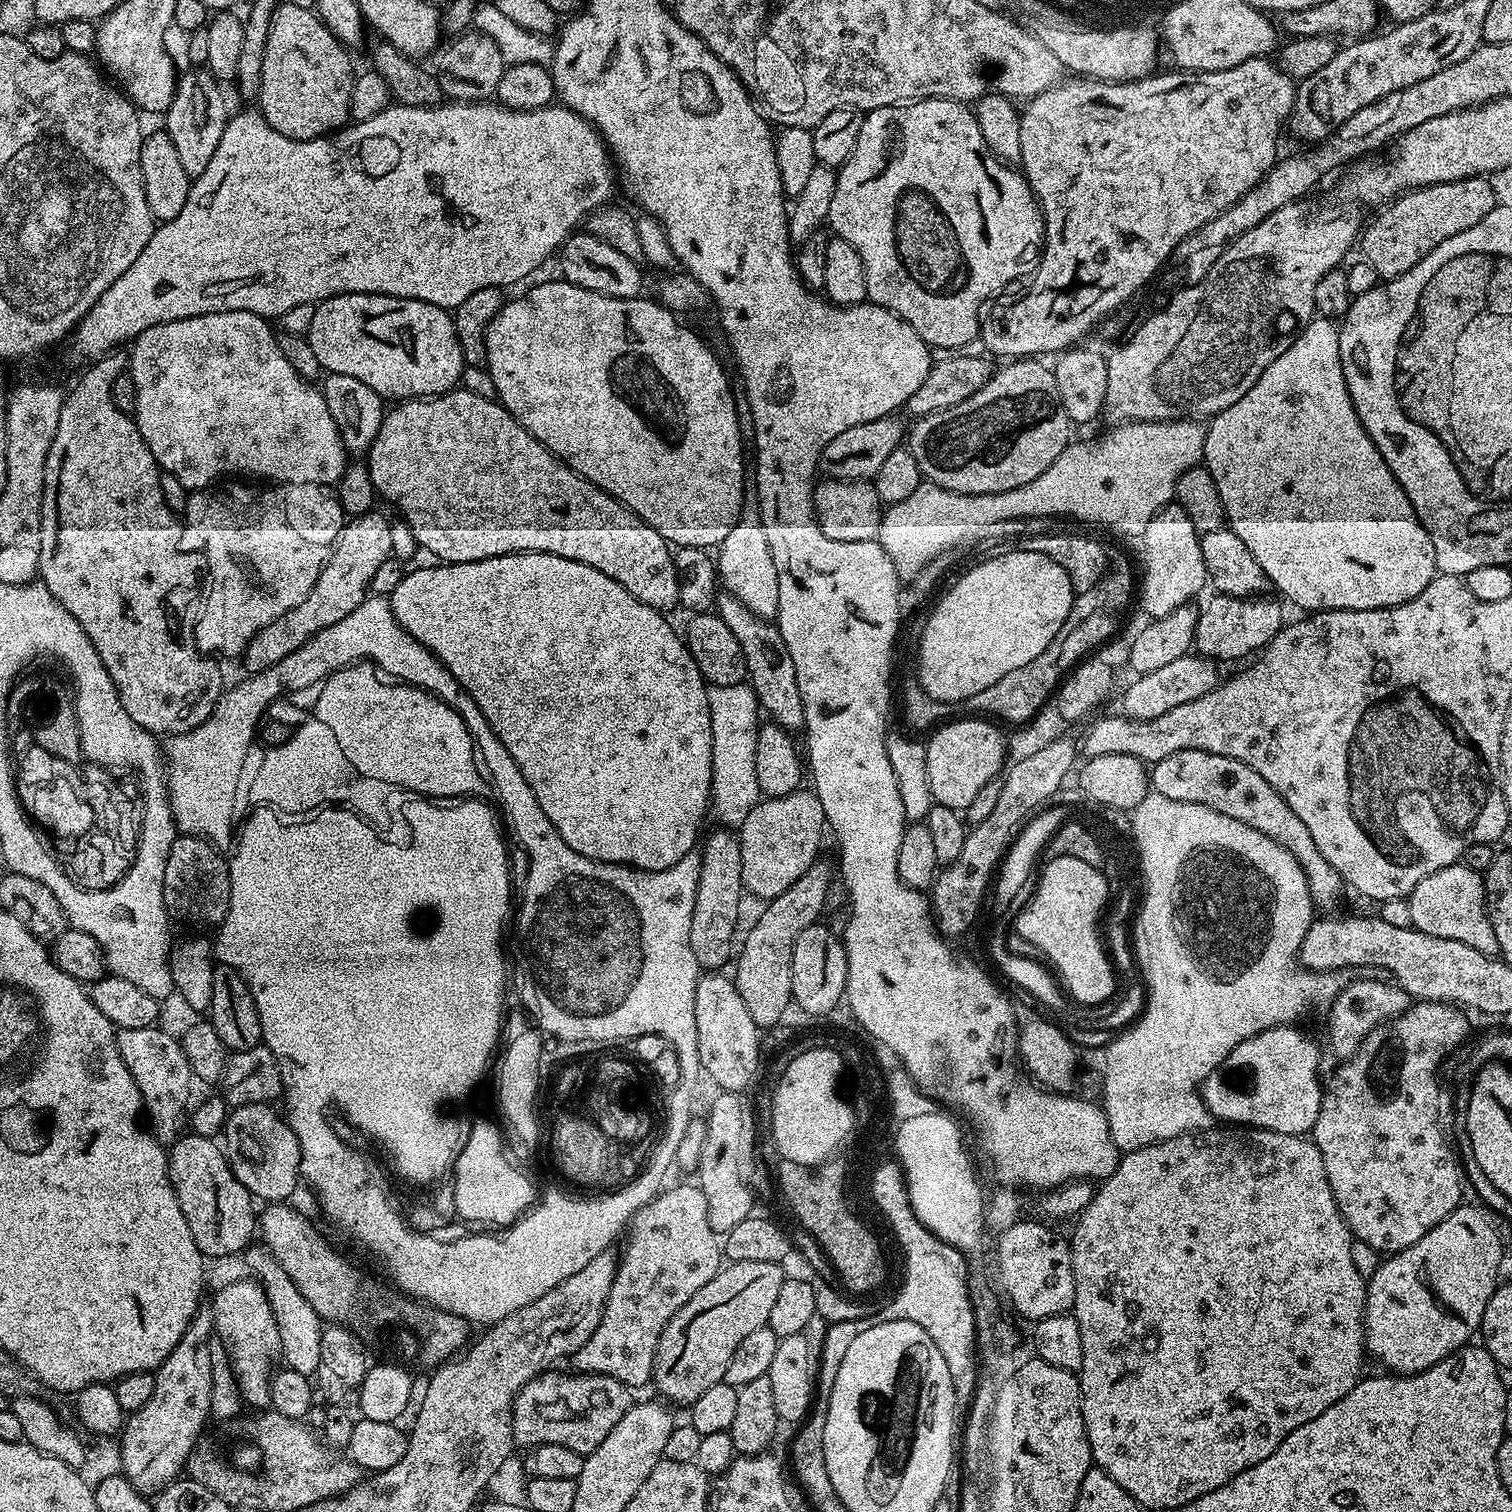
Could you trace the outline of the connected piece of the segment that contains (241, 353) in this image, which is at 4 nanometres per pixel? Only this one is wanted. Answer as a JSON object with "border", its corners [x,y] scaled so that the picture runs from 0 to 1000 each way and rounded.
{"border":[[[140,206],[139,208],[134,208],[128,210],[123,210],[122,212],[116,212],[115,213],[107,213],[104,216],[99,216],[99,218],[97,218],[94,222],[91,222],[86,230],[86,248],[88,251],[89,258],[90,259],[90,271],[89,272],[89,277],[91,284],[94,287],[94,290],[97,292],[97,295],[99,298],[99,300],[102,300],[104,308],[110,314],[118,316],[118,319],[120,319],[120,321],[123,321],[126,324],[135,324],[138,321],[142,321],[145,315],[148,315],[150,312],[162,312],[164,315],[173,315],[175,319],[185,319],[187,320],[210,320],[212,321],[220,321],[224,318],[229,309],[229,300],[228,298],[228,290],[225,289],[224,282],[221,279],[221,276],[218,274],[218,269],[216,269],[216,263],[214,259],[211,256],[207,255],[204,252],[201,251],[194,245],[194,242],[192,242],[192,239],[189,237],[189,234],[187,234],[185,226],[183,220],[180,220],[180,217],[177,211],[167,206]]]}

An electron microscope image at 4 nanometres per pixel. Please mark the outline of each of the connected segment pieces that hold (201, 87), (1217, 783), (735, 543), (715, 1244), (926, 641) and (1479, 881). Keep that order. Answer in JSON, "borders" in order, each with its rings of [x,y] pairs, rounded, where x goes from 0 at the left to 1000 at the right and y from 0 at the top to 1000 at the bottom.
{"borders":[[[[124,46],[116,54],[116,64],[112,67],[110,75],[111,91],[115,94],[115,99],[118,99],[118,105],[120,107],[120,112],[123,112],[125,118],[129,118],[136,112],[139,104],[142,104],[142,99],[144,99],[144,94],[147,93],[147,86],[149,81],[148,77],[148,66],[143,59],[144,55],[135,46]]],[[[789,495],[779,496],[774,499],[774,501],[769,501],[765,505],[761,506],[761,521],[769,525],[769,528],[790,530],[800,536],[806,536],[806,538],[811,538],[811,541],[819,541],[819,544],[824,544],[824,546],[845,557],[860,571],[865,584],[865,590],[871,601],[878,601],[886,594],[888,588],[886,578],[869,560],[866,549],[864,549],[861,541],[853,536],[853,533],[843,523],[840,517],[832,512],[832,509],[827,509],[827,507],[808,499],[800,499],[798,496]]],[[[499,338],[491,339],[485,351],[483,351],[475,360],[476,365],[476,368],[473,368],[476,386],[499,406],[513,408],[515,403],[515,377],[512,377],[512,369],[509,369],[509,361],[507,361],[507,351]]],[[[460,782],[450,783],[448,786],[440,785],[436,791],[433,791],[429,796],[426,796],[418,804],[418,808],[414,813],[415,821],[413,823],[407,837],[406,851],[403,851],[403,856],[399,862],[398,872],[390,884],[385,891],[377,898],[377,902],[381,907],[395,907],[403,911],[409,911],[409,914],[423,919],[431,912],[431,904],[435,893],[435,888],[438,885],[438,880],[472,845],[478,838],[478,823],[475,816],[470,811],[467,790]]],[[[670,364],[662,368],[656,368],[644,374],[632,384],[632,387],[619,399],[608,418],[608,432],[606,434],[606,444],[608,456],[618,463],[632,467],[634,463],[642,464],[642,458],[651,456],[651,452],[657,454],[660,448],[665,448],[668,443],[684,438],[697,425],[702,417],[710,399],[710,388],[692,366],[684,366],[684,364]]],[[[968,570],[948,575],[948,578],[943,578],[943,581],[935,586],[930,595],[933,599],[934,613],[938,616],[948,618],[948,620],[962,620],[962,623],[970,623],[970,626],[975,626],[975,628],[985,634],[991,630],[991,620],[988,620],[988,612],[984,606],[981,579]]]]}

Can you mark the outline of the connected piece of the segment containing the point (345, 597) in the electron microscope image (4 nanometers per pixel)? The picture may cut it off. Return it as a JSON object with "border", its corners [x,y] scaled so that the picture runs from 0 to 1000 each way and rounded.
{"border":[[[247,337],[241,341],[232,342],[225,351],[225,355],[220,360],[220,366],[214,373],[213,380],[210,380],[210,385],[208,385],[208,390],[194,401],[194,403],[189,403],[187,409],[179,411],[163,427],[160,435],[162,445],[169,446],[179,440],[184,440],[187,435],[194,433],[205,421],[216,417],[216,414],[221,414],[221,411],[226,411],[229,406],[237,403],[238,399],[244,394],[246,383],[250,374],[255,372],[259,367],[258,361],[259,346],[251,337]]]}

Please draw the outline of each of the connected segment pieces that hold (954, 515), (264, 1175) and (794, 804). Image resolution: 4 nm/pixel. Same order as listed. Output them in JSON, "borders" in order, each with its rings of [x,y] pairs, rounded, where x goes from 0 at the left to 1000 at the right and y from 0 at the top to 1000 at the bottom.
{"borders":[[[[791,276],[782,278],[750,278],[741,279],[728,291],[720,291],[718,294],[708,292],[697,306],[684,319],[673,321],[671,324],[640,328],[626,324],[616,319],[610,319],[602,329],[593,333],[588,333],[582,342],[582,360],[589,366],[596,384],[603,385],[614,375],[626,362],[632,362],[642,354],[647,355],[651,349],[657,345],[678,344],[683,345],[687,341],[707,341],[709,344],[718,344],[728,349],[733,349],[741,354],[753,355],[758,351],[758,345],[763,343],[772,333],[776,333],[779,316],[784,311],[792,309],[796,304],[797,281]]],[[[163,729],[163,731],[154,733],[149,741],[148,760],[151,770],[155,778],[157,779],[169,793],[174,795],[185,796],[192,793],[196,787],[197,779],[200,778],[200,759],[196,749],[191,745],[190,740],[181,734],[180,730]]],[[[527,522],[519,526],[509,526],[503,528],[502,532],[493,538],[488,548],[489,564],[491,565],[491,584],[495,591],[500,592],[505,596],[511,595],[515,591],[522,589],[536,573],[540,571],[542,563],[542,555],[546,553],[546,543],[544,530],[541,530],[539,523]]]]}

